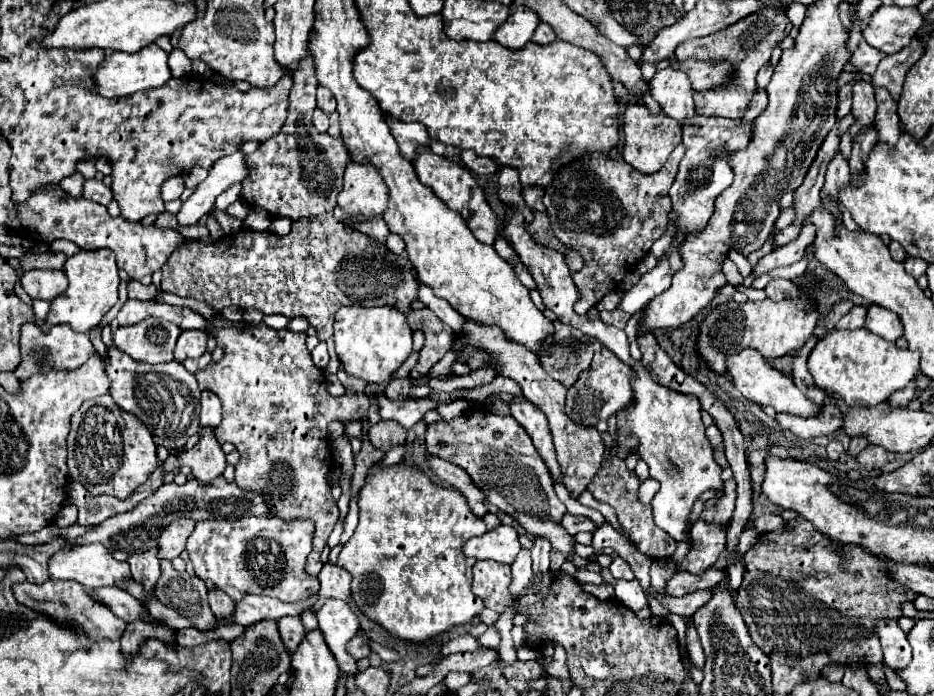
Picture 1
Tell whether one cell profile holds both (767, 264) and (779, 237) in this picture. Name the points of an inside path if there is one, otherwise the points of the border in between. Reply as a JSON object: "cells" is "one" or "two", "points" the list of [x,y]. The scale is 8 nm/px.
{"cells":"two","points":[[775,247],[785,246],[786,244],[792,242],[792,240],[795,240],[799,236],[801,227]]}

